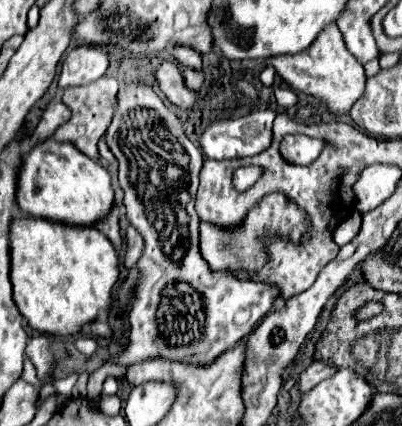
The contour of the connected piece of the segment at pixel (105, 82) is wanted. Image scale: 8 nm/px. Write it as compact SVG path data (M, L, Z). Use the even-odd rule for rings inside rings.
M103 76L97 82L91 82L87 86L77 86L77 88L67 88L61 94L61 100L69 106L71 110L71 118L67 124L59 126L55 132L55 138L59 142L69 142L75 148L79 148L83 154L87 154L93 160L99 160L99 138L105 136L109 124L111 124L111 116L113 116L113 104L115 104L115 94L119 90L119 82L115 78Z

